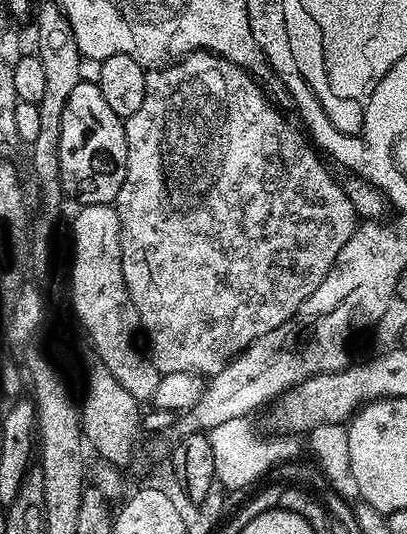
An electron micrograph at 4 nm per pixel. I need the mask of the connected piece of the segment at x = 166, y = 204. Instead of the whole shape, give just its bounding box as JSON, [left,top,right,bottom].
[115,53,359,375]

